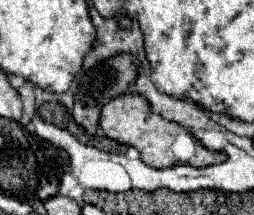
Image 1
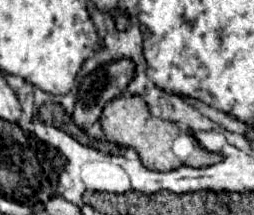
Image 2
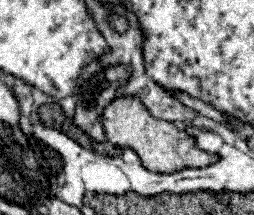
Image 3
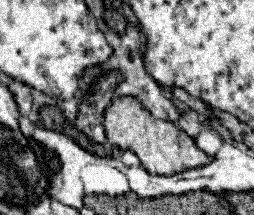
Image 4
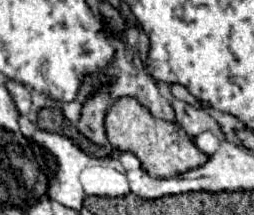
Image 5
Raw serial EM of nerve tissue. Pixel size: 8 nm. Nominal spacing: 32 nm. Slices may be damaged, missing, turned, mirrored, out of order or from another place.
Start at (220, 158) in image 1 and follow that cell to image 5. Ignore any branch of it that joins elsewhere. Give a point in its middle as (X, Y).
(165, 150)

